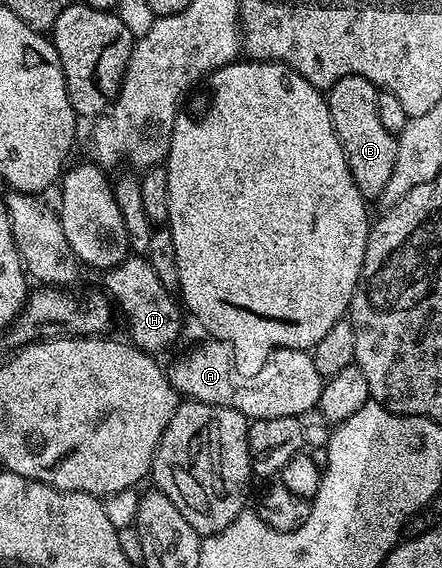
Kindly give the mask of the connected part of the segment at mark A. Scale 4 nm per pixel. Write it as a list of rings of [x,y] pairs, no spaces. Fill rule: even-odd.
[[[205,339],[199,345],[191,347],[187,353],[182,353],[171,365],[168,365],[168,376],[172,387],[183,398],[209,405],[228,407],[232,411],[240,411],[250,421],[260,419],[284,419],[285,417],[305,418],[309,409],[313,410],[318,404],[324,379],[316,369],[313,356],[304,349],[273,349],[270,361],[256,375],[240,375],[236,371],[234,350],[224,341]]]

